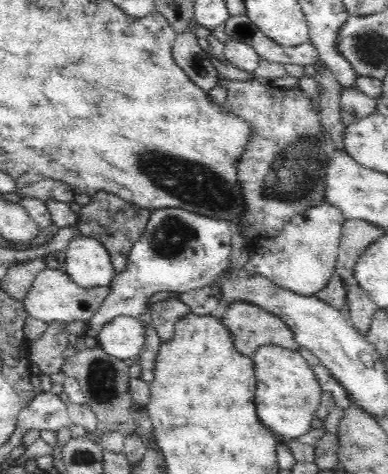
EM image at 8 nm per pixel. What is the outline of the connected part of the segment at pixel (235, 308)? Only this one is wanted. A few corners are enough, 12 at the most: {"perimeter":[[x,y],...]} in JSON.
{"perimeter":[[252,303],[223,314],[244,356],[274,345],[303,351],[279,316]]}

